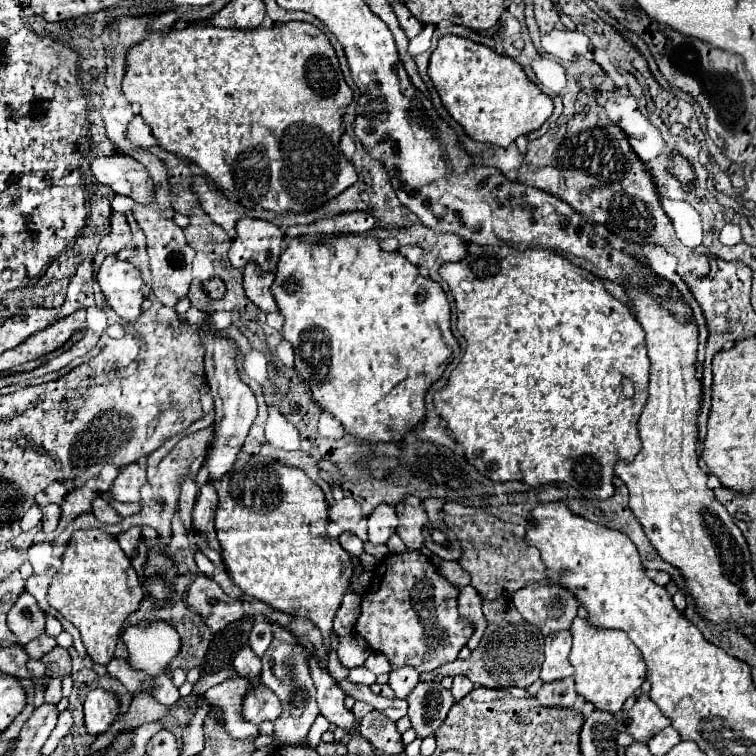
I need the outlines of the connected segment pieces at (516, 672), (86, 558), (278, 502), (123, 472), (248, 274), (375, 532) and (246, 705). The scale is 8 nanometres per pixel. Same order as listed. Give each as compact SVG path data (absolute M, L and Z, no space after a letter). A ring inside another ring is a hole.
M510 599L484 601L484 615L488 619L486 633L482 635L480 645L472 651L468 659L456 659L448 665L442 665L436 671L420 673L426 681L440 679L442 675L464 673L474 685L480 687L530 687L540 673L540 663L544 661L544 635L536 631L530 623L524 623L524 617L512 607ZM512 619L514 619L514 637L512 637Z
M78 529L66 545L62 567L48 587L48 603L78 631L94 663L106 665L116 651L118 633L144 597L140 579L118 541L102 529Z
M252 457L238 459L232 469L216 481L216 491L218 509L214 527L220 541L222 561L234 583L244 595L260 599L278 611L292 617L308 617L320 627L324 639L330 641L334 615L342 603L342 595L350 589L350 555L326 533L328 505L322 489L300 469Z
M130 463L120 469L120 475L110 487L110 495L116 501L140 501L140 487L146 483L146 469L138 463Z
M254 261L246 263L246 267L244 267L244 291L246 291L246 297L266 313L278 309L274 299L272 299L272 293L270 293L272 279L274 279L274 273L262 271Z
M378 505L372 515L368 515L368 541L370 543L386 543L388 537L398 527L398 515L392 505Z
M258 685L246 691L242 699L242 717L248 723L260 725L264 721L274 723L282 715L282 703L274 691L264 685Z

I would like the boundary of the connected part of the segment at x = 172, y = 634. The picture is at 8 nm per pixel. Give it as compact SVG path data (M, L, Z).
M164 619L142 621L126 627L122 633L122 643L128 651L126 661L136 671L146 671L152 679L166 673L168 663L182 649L178 631Z

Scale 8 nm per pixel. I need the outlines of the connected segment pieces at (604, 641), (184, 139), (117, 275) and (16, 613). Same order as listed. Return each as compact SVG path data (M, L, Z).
M580 617L572 621L570 633L574 637L570 663L574 667L576 693L586 701L590 701L600 711L608 711L608 713L620 711L624 701L630 695L634 695L634 691L638 691L646 679L646 667L644 661L640 659L640 651L624 633L596 631L594 627L588 627L586 619Z
M196 21L196 23L186 23L182 29L172 27L166 31L148 33L140 43L130 47L126 53L126 73L122 79L122 93L132 105L136 105L136 103L140 105L140 115L152 127L152 135L156 137L160 147L196 163L200 169L204 169L206 177L218 189L226 191L232 201L238 201L244 207L270 209L276 213L310 211L310 209L324 205L332 197L340 195L346 187L354 185L358 179L352 163L342 155L342 151L338 147L342 115L346 113L346 107L352 103L352 89L346 85L346 81L342 77L336 51L330 45L328 37L312 23L288 21L288 23L274 23L268 29L264 29L264 27L222 29L222 27L214 27L208 21Z
M108 255L96 279L106 297L106 303L124 321L138 319L140 303L144 299L144 291L142 291L144 281L140 277L140 271L134 265L120 261L114 255Z
M28 591L20 593L12 609L8 611L8 627L22 645L40 635L40 631L44 631L44 613Z

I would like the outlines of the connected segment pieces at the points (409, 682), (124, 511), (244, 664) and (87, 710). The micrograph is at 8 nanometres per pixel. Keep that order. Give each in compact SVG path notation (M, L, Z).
M410 665L390 671L390 681L388 681L388 685L392 687L392 691L396 693L398 699L406 699L408 691L412 691L412 687L414 687L416 683L418 683L418 671L416 671L414 667L410 667Z
M140 501L140 503L110 503L110 505L116 509L116 513L118 513L120 517L128 517L128 515L140 511L142 501Z
M242 647L236 653L236 657L234 657L232 663L240 671L242 677L252 677L252 675L258 675L262 671L262 663L260 663L258 655L250 647Z
M94 689L88 693L84 701L84 719L86 719L86 731L90 735L100 735L108 731L108 727L114 723L118 715L120 703L116 697L104 689Z

